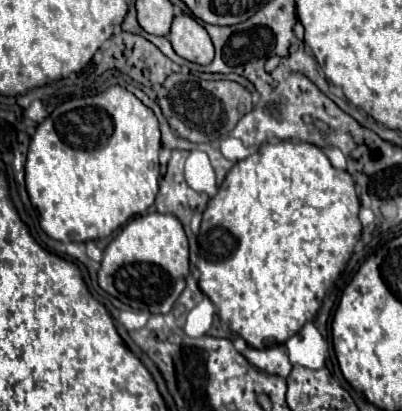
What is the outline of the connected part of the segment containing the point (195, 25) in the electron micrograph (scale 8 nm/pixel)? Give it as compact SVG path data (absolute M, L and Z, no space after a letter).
M180 14L174 18L168 40L178 56L194 64L206 66L214 58L214 46L208 32L198 20L188 14Z

